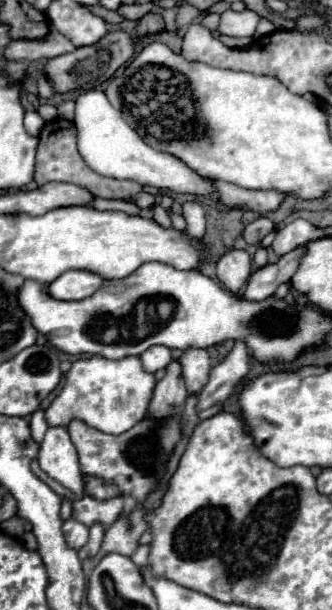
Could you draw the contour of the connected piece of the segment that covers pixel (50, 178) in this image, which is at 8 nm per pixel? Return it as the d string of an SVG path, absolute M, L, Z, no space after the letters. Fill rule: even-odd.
M57 118L53 122L47 122L39 134L39 150L37 150L37 170L35 170L35 182L39 186L47 184L47 182L71 182L71 184L79 184L85 186L87 190L93 192L93 196L97 198L115 198L115 200L125 200L125 202L133 202L137 194L143 192L143 186L131 180L115 180L115 178L105 178L97 172L93 172L89 166L85 166L83 158L77 152L77 144L75 144L75 136L77 130L73 126L73 122Z

